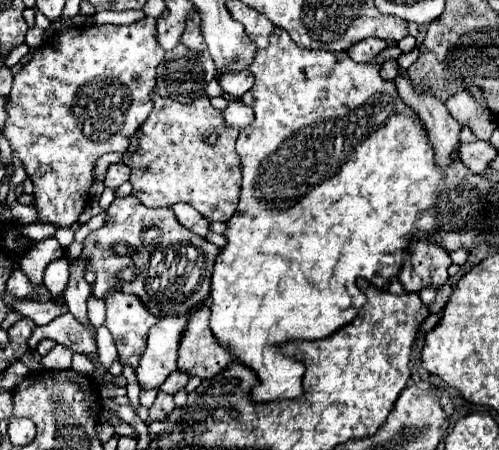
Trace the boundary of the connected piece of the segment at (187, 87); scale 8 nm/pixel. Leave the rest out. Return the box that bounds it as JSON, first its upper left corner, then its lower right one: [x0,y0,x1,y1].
[156,44,216,102]

